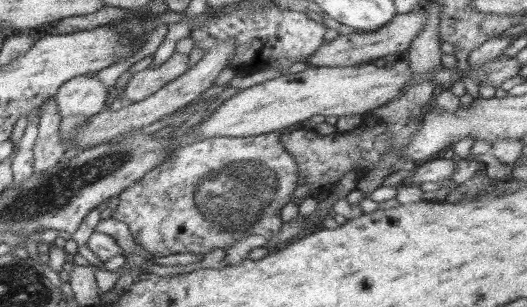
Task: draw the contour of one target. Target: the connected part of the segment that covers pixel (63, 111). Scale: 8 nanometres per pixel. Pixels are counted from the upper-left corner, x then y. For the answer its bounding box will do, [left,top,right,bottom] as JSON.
[54,73,107,119]

